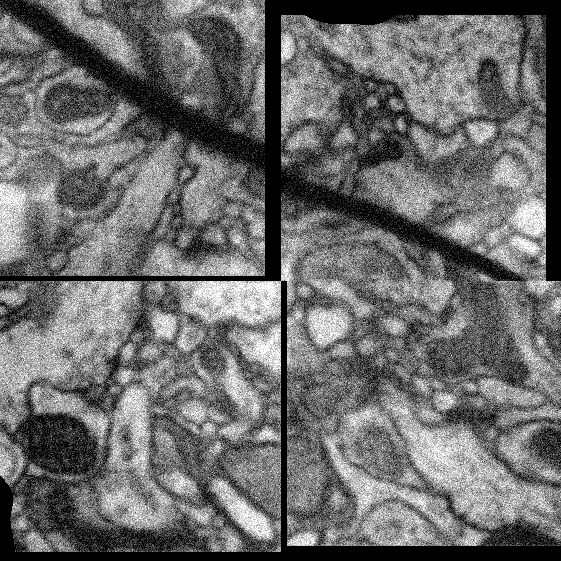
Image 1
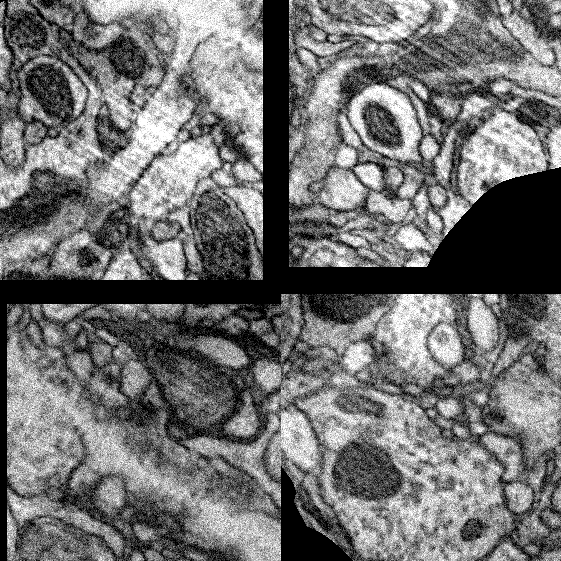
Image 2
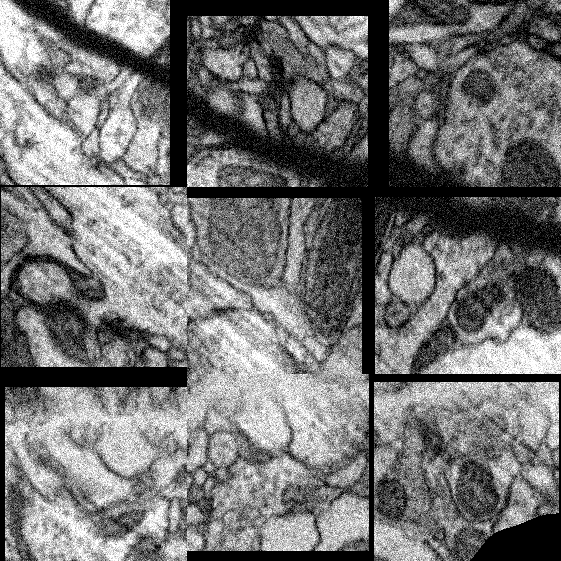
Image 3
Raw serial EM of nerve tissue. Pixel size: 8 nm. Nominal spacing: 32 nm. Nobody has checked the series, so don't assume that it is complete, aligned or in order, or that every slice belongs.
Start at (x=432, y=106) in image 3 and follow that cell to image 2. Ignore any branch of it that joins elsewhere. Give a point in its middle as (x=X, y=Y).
(x=520, y=498)

